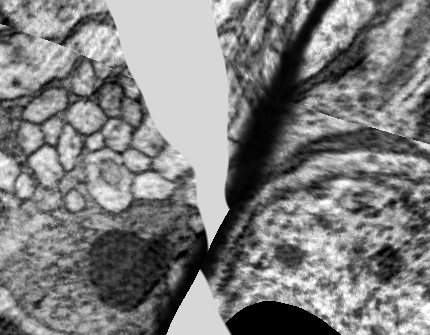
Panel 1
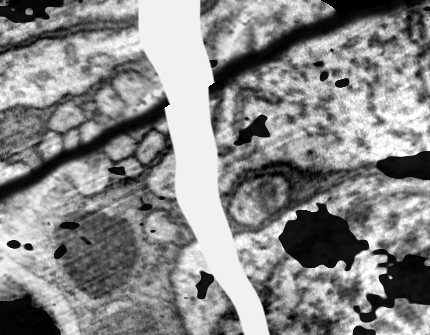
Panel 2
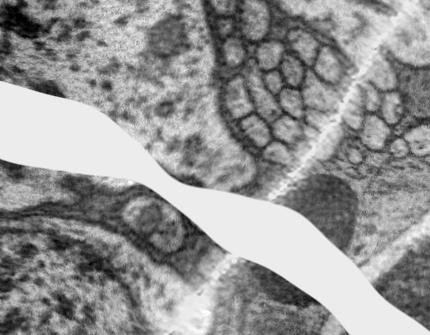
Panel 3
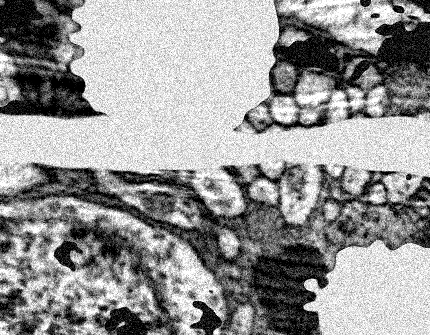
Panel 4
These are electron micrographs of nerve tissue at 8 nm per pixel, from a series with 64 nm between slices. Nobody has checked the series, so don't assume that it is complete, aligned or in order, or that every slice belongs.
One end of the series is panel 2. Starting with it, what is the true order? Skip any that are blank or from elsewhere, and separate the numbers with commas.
2, 3, 4, 1

